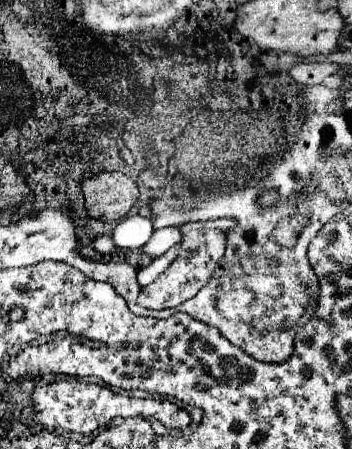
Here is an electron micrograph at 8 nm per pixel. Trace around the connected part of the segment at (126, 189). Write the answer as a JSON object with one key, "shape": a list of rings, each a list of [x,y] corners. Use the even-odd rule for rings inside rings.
{"shape":[[[101,172],[83,182],[83,196],[91,218],[117,222],[137,204],[139,188],[137,182],[123,172]]]}

